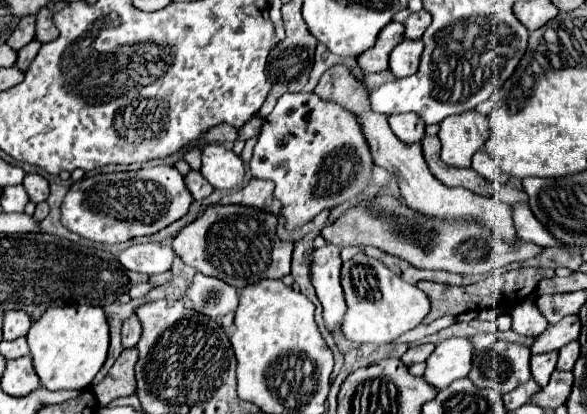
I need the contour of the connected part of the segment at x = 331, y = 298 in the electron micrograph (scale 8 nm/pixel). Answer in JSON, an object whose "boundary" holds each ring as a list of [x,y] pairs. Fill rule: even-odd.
{"boundary":[[[326,244],[324,248],[316,248],[312,254],[312,264],[310,264],[310,278],[312,286],[316,290],[316,296],[324,308],[324,320],[328,330],[340,328],[342,324],[342,314],[346,312],[346,300],[342,298],[342,286],[340,286],[340,248],[334,244]]]}

